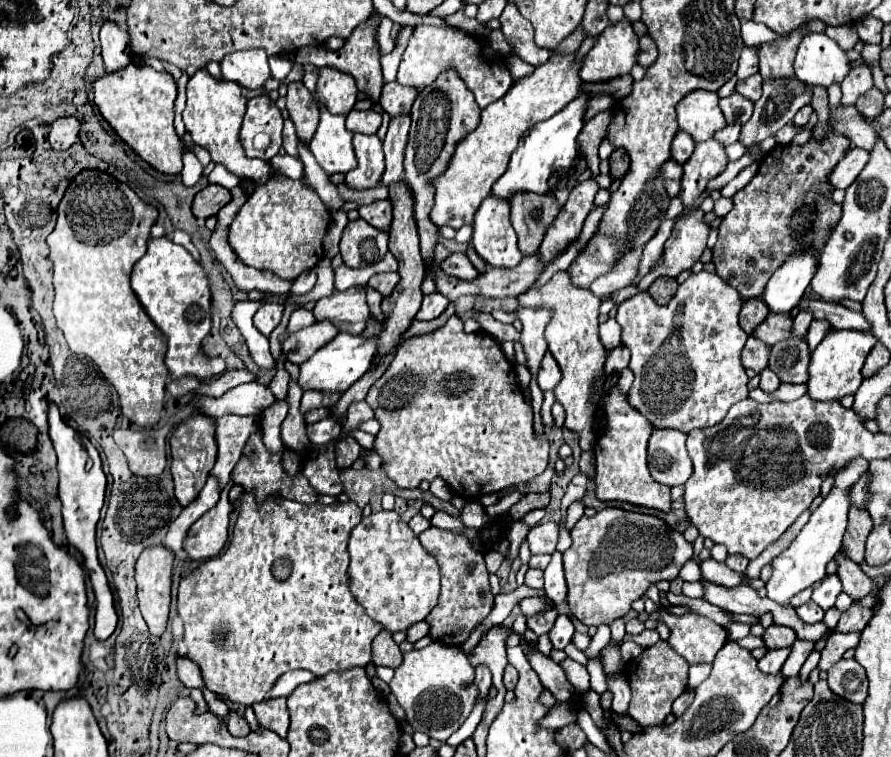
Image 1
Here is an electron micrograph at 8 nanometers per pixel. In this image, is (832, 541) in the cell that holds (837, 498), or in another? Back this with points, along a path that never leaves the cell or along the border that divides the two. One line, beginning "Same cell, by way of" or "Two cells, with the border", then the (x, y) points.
Same cell, by way of (832, 532)

